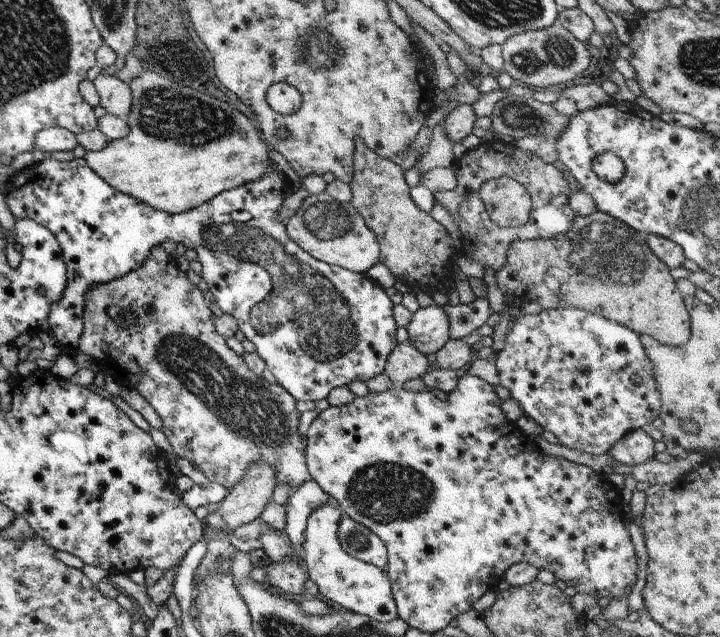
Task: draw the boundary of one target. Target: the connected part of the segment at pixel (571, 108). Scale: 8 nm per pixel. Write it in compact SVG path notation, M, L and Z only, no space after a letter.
M593 83L577 84L559 93L559 98L551 104L551 108L563 116L572 117L587 108L609 104L612 98L599 86Z

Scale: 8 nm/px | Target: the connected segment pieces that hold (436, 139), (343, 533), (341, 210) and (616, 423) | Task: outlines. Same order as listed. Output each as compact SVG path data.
M445 117L441 119L434 128L432 128L431 142L427 148L423 150L423 154L416 160L416 165L419 176L422 177L428 170L433 168L452 168L454 161L451 148L453 142L445 136L443 132L443 124L445 124Z
M342 513L336 530L339 546L349 556L386 570L387 552L383 542L367 527Z
M327 193L306 196L294 214L283 223L289 240L315 260L364 275L377 263L379 245L375 234L365 226L363 218L353 210L351 204L337 204Z
M555 308L538 314L520 312L503 338L503 348L496 352L494 365L499 384L519 404L523 415L529 416L542 430L551 432L566 451L599 456L607 454L626 432L653 422L660 412L661 398L651 362L639 337L629 328L585 309Z

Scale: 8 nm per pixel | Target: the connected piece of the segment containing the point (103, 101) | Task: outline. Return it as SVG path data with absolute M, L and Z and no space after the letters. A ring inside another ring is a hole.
M100 72L92 80L92 83L99 97L98 105L107 114L125 119L129 114L132 101L128 84L121 82L119 78L113 75L107 75L106 72Z

